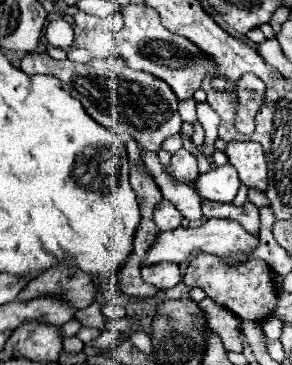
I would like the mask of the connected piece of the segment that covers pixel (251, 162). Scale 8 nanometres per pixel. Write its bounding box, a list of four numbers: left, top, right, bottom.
[225,141,267,189]

